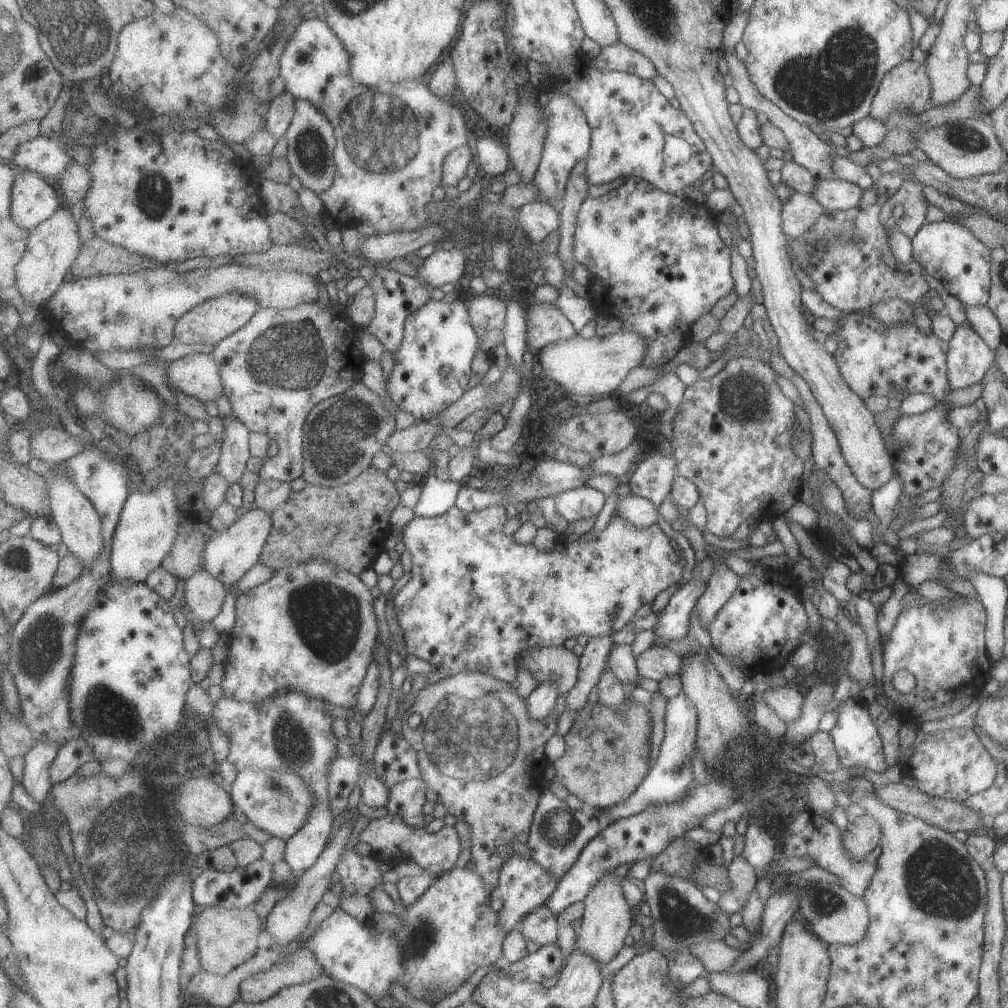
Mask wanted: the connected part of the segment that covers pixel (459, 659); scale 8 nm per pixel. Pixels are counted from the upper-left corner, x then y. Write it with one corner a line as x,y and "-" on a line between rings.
454,506
450,512
437,517
416,516
405,528
404,538
409,550
414,556
413,577
411,581
397,592
394,602
396,602
396,612
398,620
405,632
406,650
418,658
422,658
434,665
434,667
444,673
444,677
452,677
458,672
476,672
477,670
506,682
516,682
519,670
518,656
530,648
538,646
564,646
570,638
576,638
580,634
588,637
612,636
620,632
626,624
634,619
636,612
644,604
653,604
654,599
662,590
678,584
684,572
686,559
674,546
670,544
670,538
660,528
658,523
648,526
648,528
636,528
632,522
626,518
613,514
605,530
602,530
596,538
582,535
579,539
568,541
566,544
558,543
556,550
540,550
536,543
522,544
514,536
506,534
504,528
508,524
508,508
506,506
492,506
482,512
466,512
461,506

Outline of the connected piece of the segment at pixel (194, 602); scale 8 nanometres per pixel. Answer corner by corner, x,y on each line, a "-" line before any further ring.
203,569
186,580
185,598
193,613
205,622
216,620
225,609
229,587

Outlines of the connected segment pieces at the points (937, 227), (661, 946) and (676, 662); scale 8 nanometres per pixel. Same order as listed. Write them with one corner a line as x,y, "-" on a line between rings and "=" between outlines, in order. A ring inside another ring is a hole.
955,220
926,222
911,238
913,259
921,263
927,274
942,282
945,289
963,306
986,306
992,286
992,252
971,230
=
651,872
641,883
644,889
644,902
651,908
650,918
654,920
652,942
650,946
638,948
626,947
610,962
601,966
602,980
613,977
623,966
636,958
642,952
656,949
658,952
672,954
672,952
688,952
690,946
700,942
724,941
724,937
730,932
730,913
724,912
718,903
709,901
702,893
701,887
685,878
670,876
666,872
=
652,645
636,658
638,674
660,682
666,676
680,675
681,656
666,646

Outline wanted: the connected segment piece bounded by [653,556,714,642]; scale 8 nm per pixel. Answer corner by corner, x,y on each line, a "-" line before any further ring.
707,556
692,570
692,578
671,596
668,604
658,612
653,632
664,640
682,640
689,633
690,613
702,596
708,578
714,572
714,560

